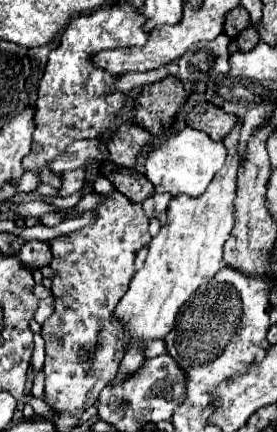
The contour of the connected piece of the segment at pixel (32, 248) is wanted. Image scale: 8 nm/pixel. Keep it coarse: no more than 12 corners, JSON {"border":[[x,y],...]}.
{"border":[[26,241],[18,257],[24,267],[50,263],[48,243]]}

